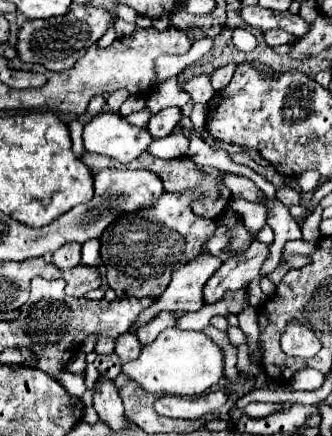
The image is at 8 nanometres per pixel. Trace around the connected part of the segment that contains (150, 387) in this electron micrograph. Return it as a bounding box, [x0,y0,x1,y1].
[121,329,223,395]

